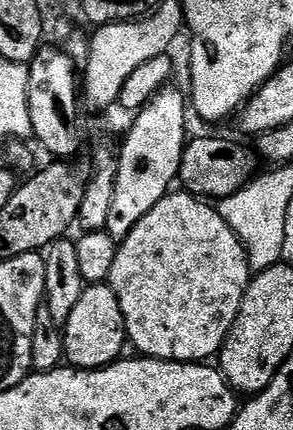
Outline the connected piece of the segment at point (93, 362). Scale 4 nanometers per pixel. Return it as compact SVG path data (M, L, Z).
M109 283L87 286L82 292L80 302L76 302L76 307L72 309L62 332L65 363L79 370L107 368L123 355L122 347L127 347L127 344L124 314Z

